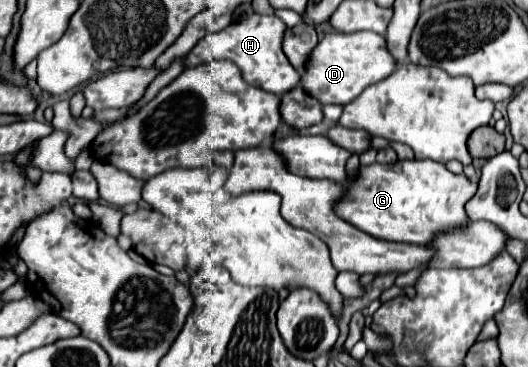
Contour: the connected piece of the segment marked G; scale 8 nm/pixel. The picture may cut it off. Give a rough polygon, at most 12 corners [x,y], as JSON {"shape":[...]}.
{"shape":[[439,161],[361,167],[339,217],[429,245],[469,223],[477,181]]}

